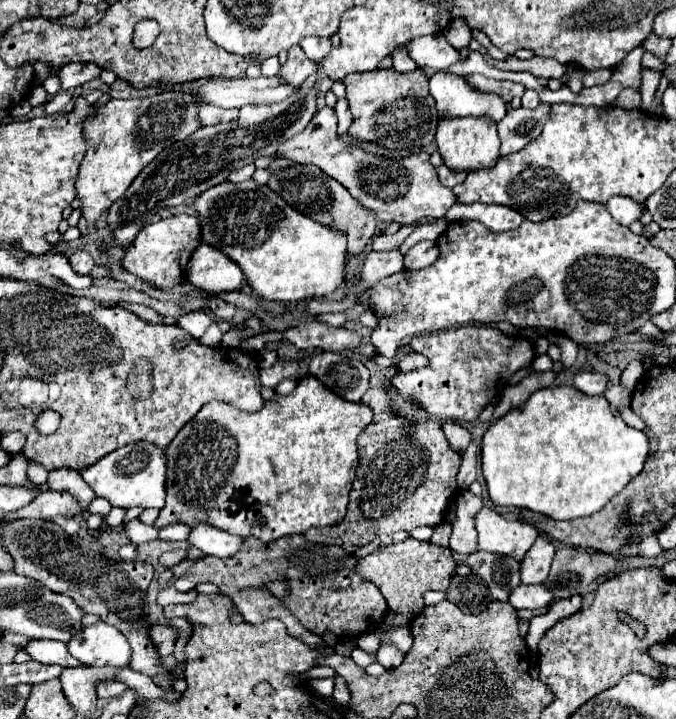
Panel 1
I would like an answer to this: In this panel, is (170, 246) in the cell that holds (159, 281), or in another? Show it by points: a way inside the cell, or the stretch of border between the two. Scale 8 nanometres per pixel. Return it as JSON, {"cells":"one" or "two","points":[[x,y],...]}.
{"cells":"one","points":[[158,262]]}

